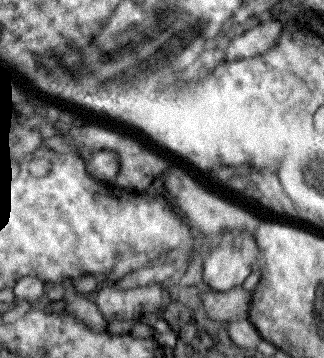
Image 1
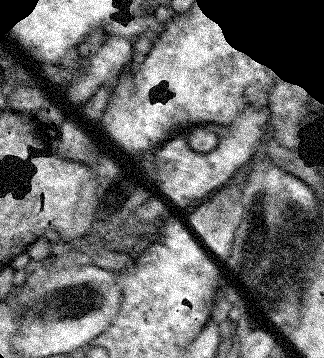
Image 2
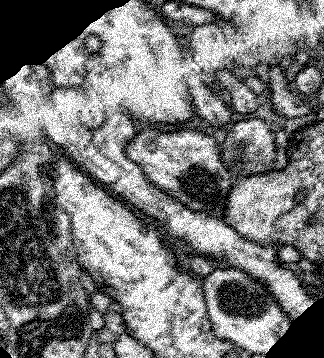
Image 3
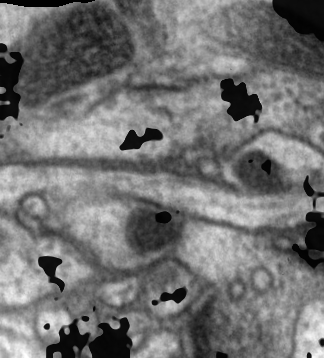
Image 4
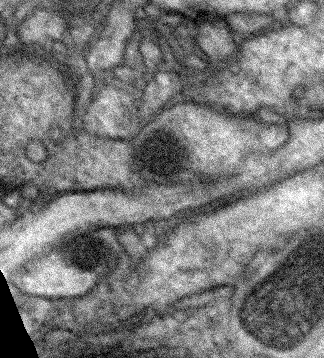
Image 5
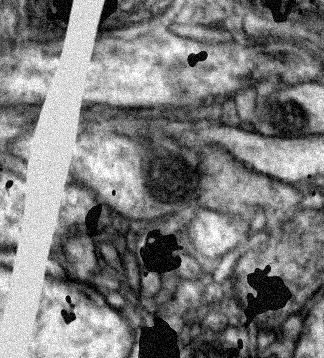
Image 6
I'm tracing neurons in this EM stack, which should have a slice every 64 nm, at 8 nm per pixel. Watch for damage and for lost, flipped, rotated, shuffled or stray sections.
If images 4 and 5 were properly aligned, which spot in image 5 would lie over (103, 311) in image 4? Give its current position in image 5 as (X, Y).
(170, 64)

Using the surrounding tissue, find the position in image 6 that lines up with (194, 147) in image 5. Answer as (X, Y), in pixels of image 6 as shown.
(139, 173)

